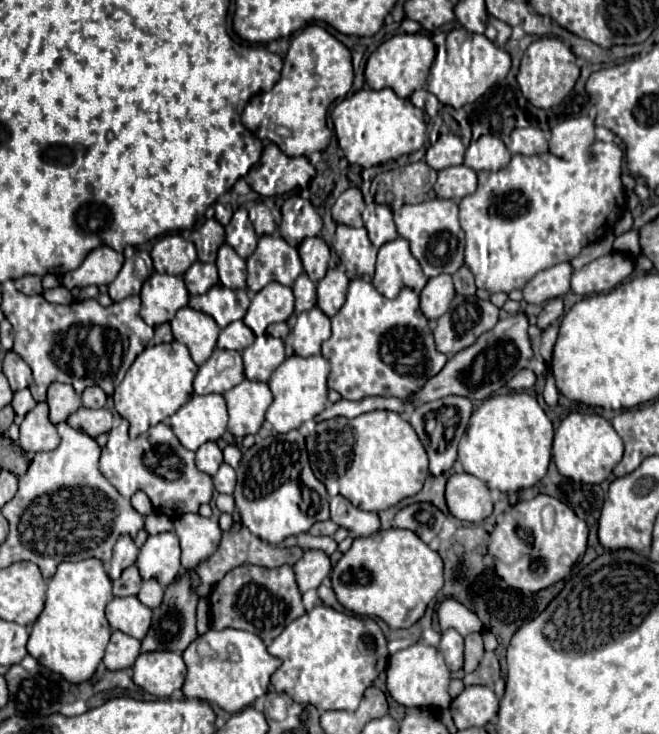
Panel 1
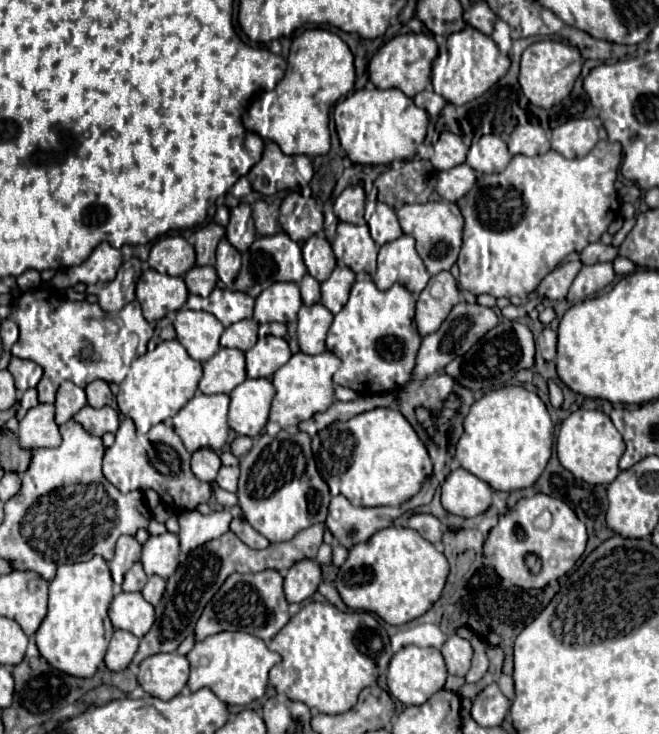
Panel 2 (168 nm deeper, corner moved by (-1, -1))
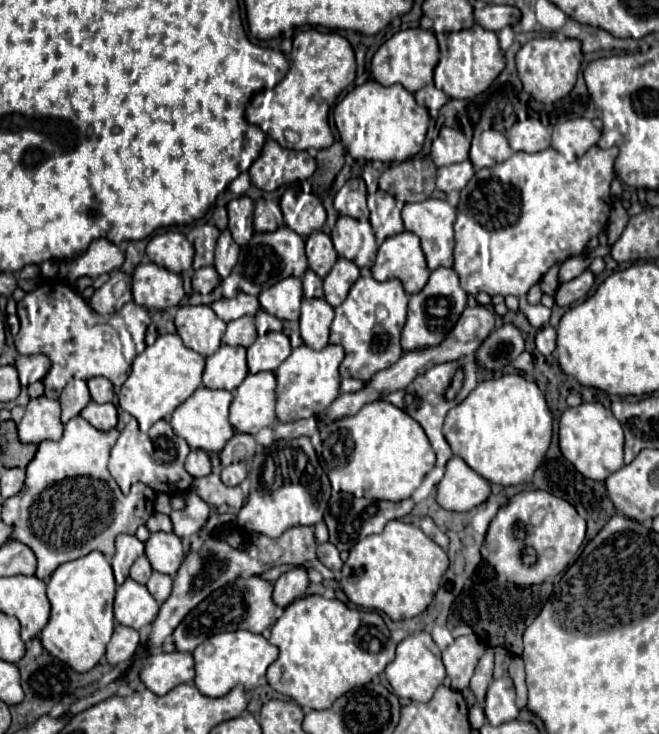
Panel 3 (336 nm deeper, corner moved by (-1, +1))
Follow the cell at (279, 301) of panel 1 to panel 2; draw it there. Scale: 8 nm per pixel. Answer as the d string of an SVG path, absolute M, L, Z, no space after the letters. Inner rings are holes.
M276 282L256 298L254 320L258 324L268 322L296 322L298 310L302 306L298 284L294 282Z

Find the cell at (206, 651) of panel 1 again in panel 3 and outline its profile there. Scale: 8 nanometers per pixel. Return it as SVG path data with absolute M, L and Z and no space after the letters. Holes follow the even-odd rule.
M236 630L236 632L224 632L210 636L204 640L194 652L194 664L196 664L196 678L194 684L204 696L226 696L234 686L244 686L246 690L252 690L258 686L260 678L266 674L268 666L278 658L278 648L272 646L262 634L252 634L248 630Z

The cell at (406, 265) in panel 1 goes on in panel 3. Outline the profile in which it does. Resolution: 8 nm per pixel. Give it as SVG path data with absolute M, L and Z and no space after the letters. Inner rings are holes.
M400 232L398 236L390 236L390 240L384 240L382 246L378 248L378 258L376 258L376 264L372 266L372 276L378 282L386 282L386 280L394 280L396 278L396 280L402 282L402 286L404 286L404 290L408 294L420 292L426 286L430 270L426 266L424 252L420 248L418 236L412 234L412 232Z

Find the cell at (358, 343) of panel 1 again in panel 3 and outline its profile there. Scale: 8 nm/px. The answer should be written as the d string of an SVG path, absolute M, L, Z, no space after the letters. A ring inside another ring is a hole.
M360 276L350 288L348 298L336 308L334 322L330 326L330 344L344 348L346 356L340 364L342 378L356 378L368 382L376 372L394 366L402 352L400 334L406 324L408 294L398 280L378 282L372 276Z

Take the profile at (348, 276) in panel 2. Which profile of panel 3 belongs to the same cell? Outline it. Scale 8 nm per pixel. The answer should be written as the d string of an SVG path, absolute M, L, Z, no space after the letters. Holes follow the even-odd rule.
M338 258L334 268L324 278L324 298L326 298L326 302L332 308L340 306L346 300L350 286L358 280L358 276L360 276L360 270L354 262L350 262L346 258Z

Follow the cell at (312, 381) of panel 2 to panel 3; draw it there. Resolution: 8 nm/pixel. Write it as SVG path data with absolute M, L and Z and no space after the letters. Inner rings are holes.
M298 346L292 354L280 364L276 370L276 418L280 422L294 422L300 418L310 418L314 414L322 414L336 398L340 388L338 366L344 358L342 346L326 346L316 352L308 346Z

